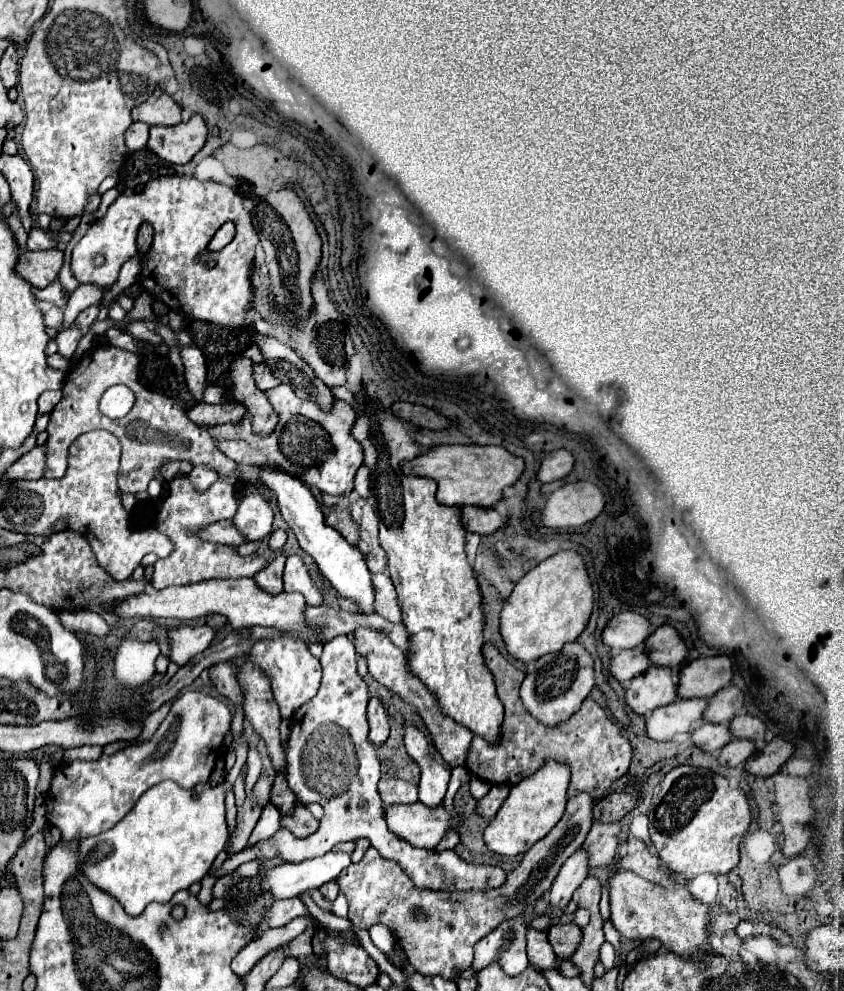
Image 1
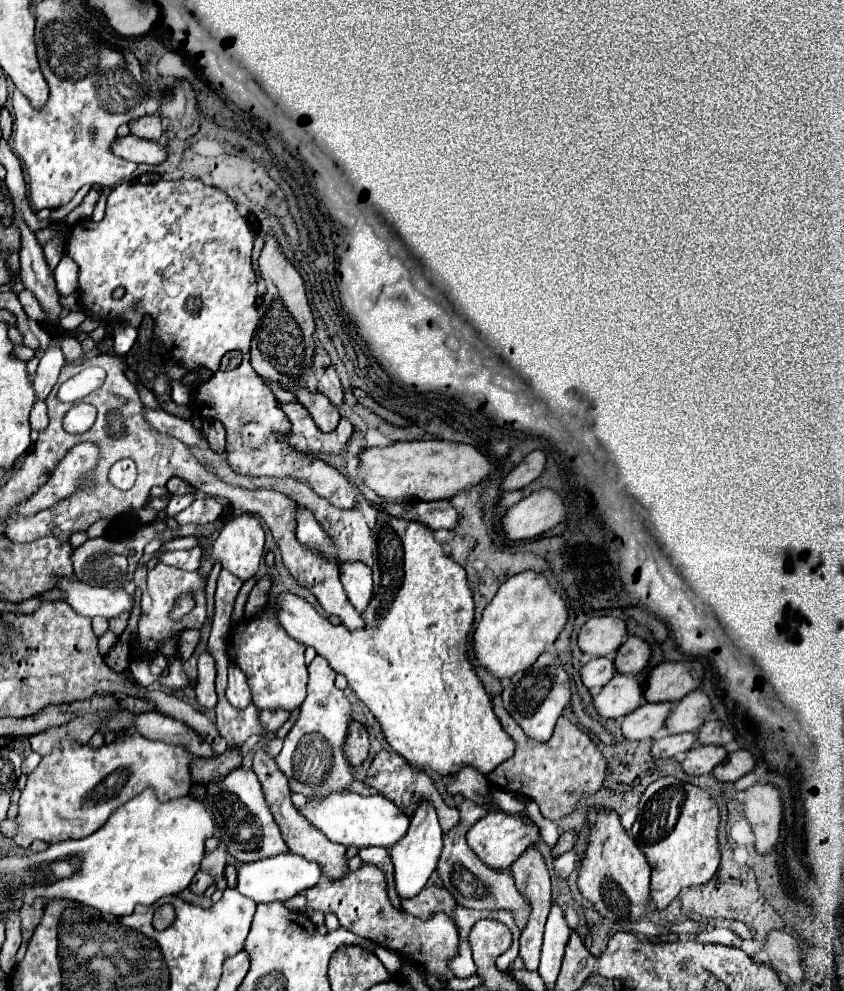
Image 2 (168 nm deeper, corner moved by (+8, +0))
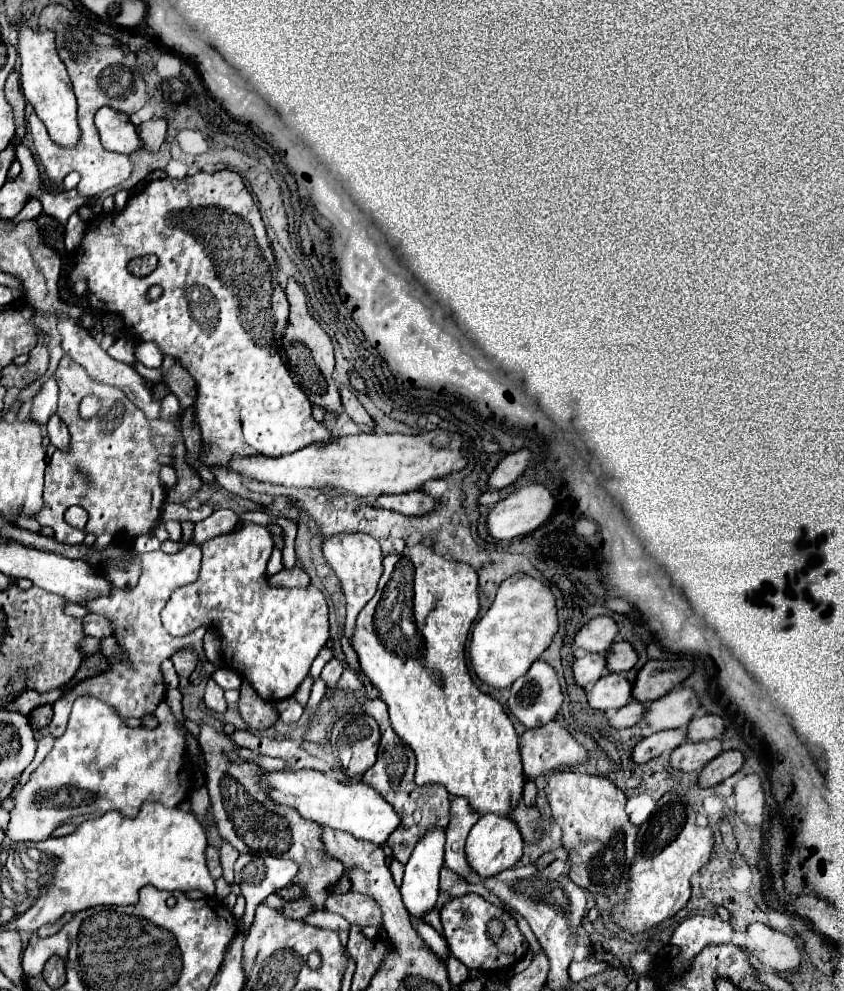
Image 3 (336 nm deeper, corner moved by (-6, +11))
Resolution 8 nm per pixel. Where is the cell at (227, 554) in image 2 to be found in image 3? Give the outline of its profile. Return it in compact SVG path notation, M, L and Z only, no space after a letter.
M247 523L233 533L225 533L203 543L201 551L203 561L199 579L195 583L179 587L161 611L165 629L171 635L179 637L191 633L199 625L213 627L221 635L223 663L229 669L245 677L265 701L275 703L291 697L297 691L297 687L307 679L317 653L329 641L329 617L325 595L313 583L297 589L275 589L267 585L265 567L273 551L273 535L265 525Z

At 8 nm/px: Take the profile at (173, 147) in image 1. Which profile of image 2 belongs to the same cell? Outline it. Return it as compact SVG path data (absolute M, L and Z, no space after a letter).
M133 136L115 138L111 144L111 152L119 158L131 160L131 162L145 162L145 164L161 164L165 160L165 148L159 148L157 142L151 140L137 140Z

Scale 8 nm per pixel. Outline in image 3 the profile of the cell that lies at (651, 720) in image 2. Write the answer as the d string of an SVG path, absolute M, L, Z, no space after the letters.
M631 701L629 705L625 705L625 707L621 707L619 711L615 711L611 717L609 717L609 723L613 725L613 727L633 727L633 725L637 725L641 719L643 719L643 709L645 709L647 705L643 705L641 701Z

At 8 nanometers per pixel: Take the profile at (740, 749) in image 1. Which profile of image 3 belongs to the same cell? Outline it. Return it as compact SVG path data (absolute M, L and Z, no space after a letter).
M711 739L703 743L695 741L685 741L671 753L671 765L681 771L695 771L705 767L713 757L723 753L723 743L721 739Z

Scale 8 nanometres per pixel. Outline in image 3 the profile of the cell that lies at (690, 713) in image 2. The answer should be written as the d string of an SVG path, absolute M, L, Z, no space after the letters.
M679 687L659 697L657 701L651 701L645 719L655 731L677 729L677 727L687 727L687 721L691 721L691 717L699 709L701 703L697 693L689 687Z

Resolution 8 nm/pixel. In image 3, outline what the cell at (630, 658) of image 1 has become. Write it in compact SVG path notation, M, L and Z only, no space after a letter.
M583 653L573 663L573 673L575 673L575 681L581 687L591 687L595 681L599 681L599 677L607 673L607 657Z

